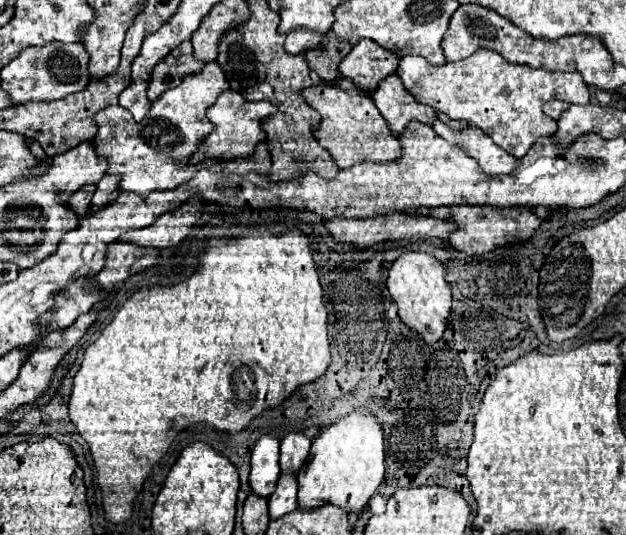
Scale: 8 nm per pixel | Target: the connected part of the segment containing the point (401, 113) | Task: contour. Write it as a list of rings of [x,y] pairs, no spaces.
[[[389,74],[379,82],[375,92],[365,94],[377,104],[381,116],[387,120],[395,136],[399,136],[399,132],[403,132],[403,128],[407,128],[411,120],[419,120],[427,126],[433,126],[433,122],[437,120],[437,112],[431,106],[419,104],[415,96],[411,96],[411,92],[403,88],[397,74]]]

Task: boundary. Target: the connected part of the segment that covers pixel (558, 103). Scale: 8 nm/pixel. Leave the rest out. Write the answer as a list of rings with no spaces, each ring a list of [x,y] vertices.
[[[551,100],[551,102],[547,102],[547,104],[543,106],[543,112],[545,112],[547,116],[551,116],[553,120],[559,120],[559,116],[561,116],[567,108],[569,108],[567,102],[563,102],[563,100]]]

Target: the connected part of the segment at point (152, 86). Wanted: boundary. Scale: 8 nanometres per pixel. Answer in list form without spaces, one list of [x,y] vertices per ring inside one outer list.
[[[183,42],[181,46],[177,46],[171,54],[167,54],[163,58],[163,62],[159,62],[151,74],[149,80],[149,88],[147,88],[147,96],[149,100],[157,100],[165,90],[175,88],[179,84],[179,78],[187,76],[187,74],[195,74],[201,72],[201,68],[205,66],[205,62],[195,60],[193,56],[193,46],[191,42]]]

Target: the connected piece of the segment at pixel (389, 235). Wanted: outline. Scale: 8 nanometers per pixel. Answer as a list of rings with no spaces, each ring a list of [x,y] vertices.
[[[391,212],[385,216],[375,216],[375,218],[333,218],[325,222],[327,232],[331,238],[339,244],[351,244],[359,250],[367,250],[373,244],[379,242],[389,242],[389,240],[419,240],[419,238],[445,238],[449,232],[453,232],[457,226],[453,222],[445,220],[435,220],[431,216],[411,216],[405,212]]]

